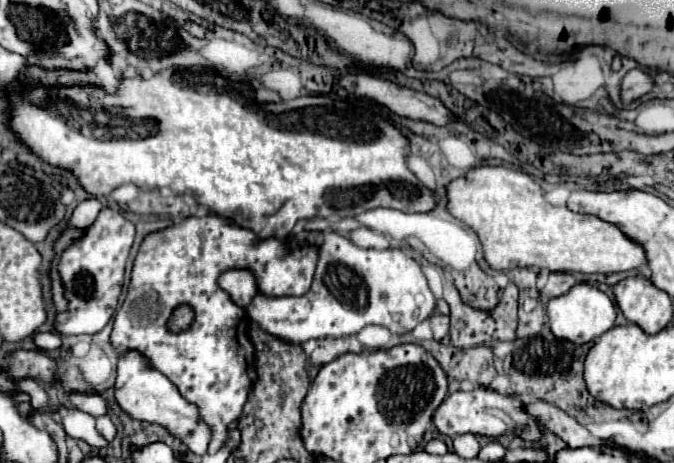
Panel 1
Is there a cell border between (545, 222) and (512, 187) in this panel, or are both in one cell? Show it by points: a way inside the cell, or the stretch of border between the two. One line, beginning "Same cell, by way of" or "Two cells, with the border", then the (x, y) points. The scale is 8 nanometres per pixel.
Same cell, by way of (531, 205)

